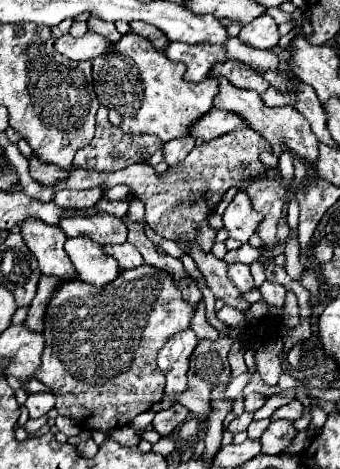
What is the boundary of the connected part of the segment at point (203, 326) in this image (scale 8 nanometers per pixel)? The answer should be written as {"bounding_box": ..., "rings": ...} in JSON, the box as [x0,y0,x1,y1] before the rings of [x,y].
{"bounding_box":[191,301,217,340],"rings":[[[205,301],[197,305],[197,311],[191,319],[191,329],[197,333],[199,340],[217,339],[217,331],[205,319]]]}

